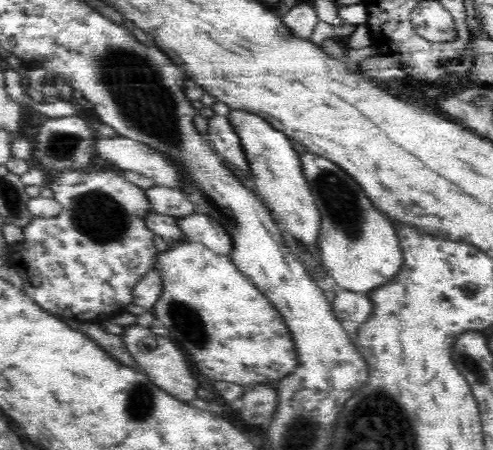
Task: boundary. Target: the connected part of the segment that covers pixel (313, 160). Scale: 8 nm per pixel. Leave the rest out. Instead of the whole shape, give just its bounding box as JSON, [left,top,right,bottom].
[300,152,404,293]

